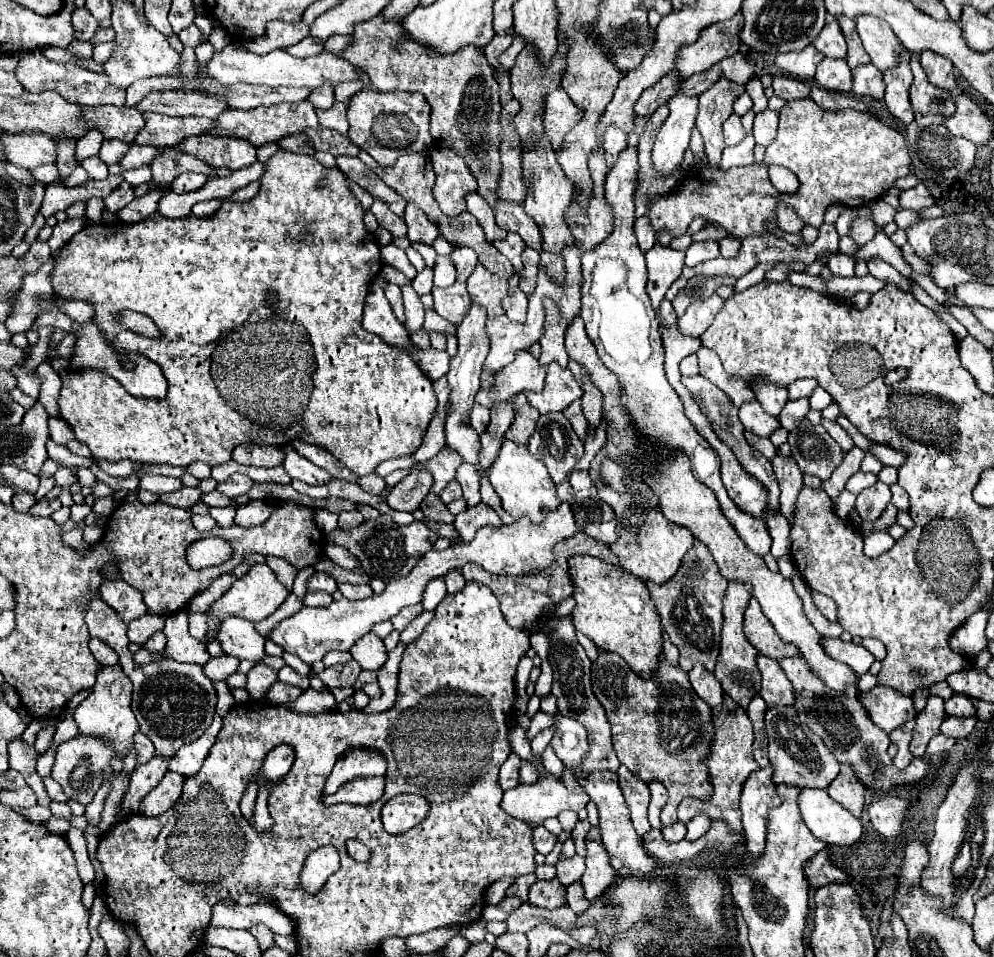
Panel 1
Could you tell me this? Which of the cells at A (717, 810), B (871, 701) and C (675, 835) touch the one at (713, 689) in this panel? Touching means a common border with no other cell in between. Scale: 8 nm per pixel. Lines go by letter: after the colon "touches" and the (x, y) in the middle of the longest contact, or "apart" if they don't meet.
A: touches (719, 704)
B: apart
C: apart

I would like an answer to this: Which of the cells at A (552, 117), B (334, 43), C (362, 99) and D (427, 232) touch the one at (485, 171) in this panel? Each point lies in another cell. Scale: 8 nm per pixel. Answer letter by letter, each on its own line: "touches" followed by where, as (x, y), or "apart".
A: apart
B: touches (346, 47)
C: touches (412, 92)
D: apart

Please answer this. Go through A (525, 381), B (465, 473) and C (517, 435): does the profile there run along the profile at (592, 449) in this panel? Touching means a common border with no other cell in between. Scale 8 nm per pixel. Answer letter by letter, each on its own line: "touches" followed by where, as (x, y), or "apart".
A: apart
B: apart
C: apart

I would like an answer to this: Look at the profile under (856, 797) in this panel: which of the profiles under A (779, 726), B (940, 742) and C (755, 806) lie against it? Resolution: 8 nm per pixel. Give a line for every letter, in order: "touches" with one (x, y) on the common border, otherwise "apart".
A: touches (835, 776)
B: apart
C: apart

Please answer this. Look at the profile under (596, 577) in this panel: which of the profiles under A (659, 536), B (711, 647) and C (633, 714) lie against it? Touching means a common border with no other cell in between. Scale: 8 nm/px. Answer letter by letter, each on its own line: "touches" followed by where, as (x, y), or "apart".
A: touches (631, 573)
B: touches (654, 606)
C: touches (629, 666)

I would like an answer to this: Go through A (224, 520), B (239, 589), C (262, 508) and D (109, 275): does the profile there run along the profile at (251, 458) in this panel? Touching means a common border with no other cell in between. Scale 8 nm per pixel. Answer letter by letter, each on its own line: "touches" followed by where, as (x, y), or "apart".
A: apart
B: apart
C: apart
D: touches (254, 442)

